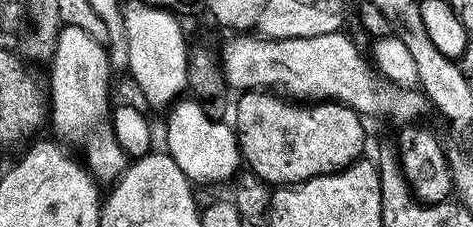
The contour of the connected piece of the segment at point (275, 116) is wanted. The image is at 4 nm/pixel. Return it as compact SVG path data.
M264 90L247 91L237 99L237 146L241 148L244 166L270 185L292 185L314 179L320 175L331 175L362 158L365 147L365 127L362 116L351 107L336 101L313 101L302 105L290 101L277 93Z

